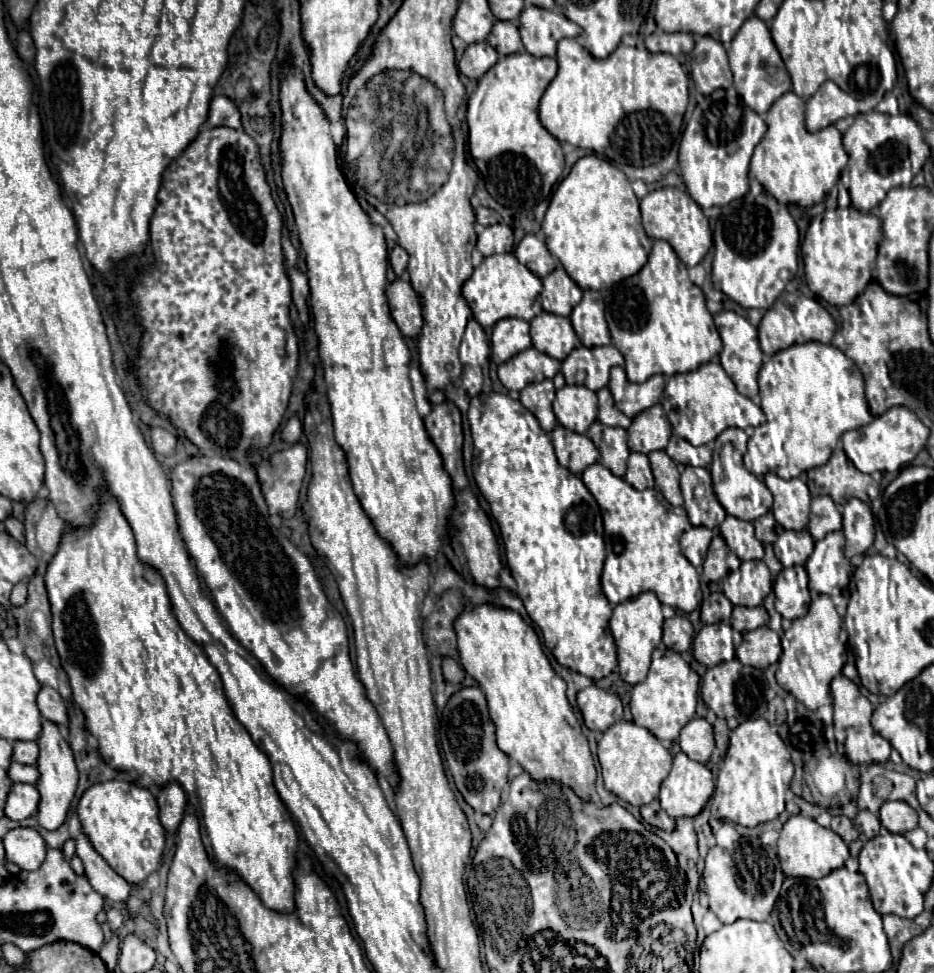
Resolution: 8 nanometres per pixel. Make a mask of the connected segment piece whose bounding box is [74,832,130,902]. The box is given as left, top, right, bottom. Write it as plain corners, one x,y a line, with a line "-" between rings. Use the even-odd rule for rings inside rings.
80,832
74,840
76,840
76,856
84,864
84,872
90,886
104,898
110,898
114,902
128,900
130,884
108,866
108,862
94,850
88,836

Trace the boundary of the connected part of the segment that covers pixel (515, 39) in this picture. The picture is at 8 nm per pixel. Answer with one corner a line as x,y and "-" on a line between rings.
498,20
488,36
488,44
500,54
500,56
508,56
508,54
516,54
524,50
524,44
520,40
518,34
518,26
514,22
502,22

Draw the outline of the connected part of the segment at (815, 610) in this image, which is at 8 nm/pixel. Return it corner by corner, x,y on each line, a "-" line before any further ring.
816,594
808,608
808,614
804,618
796,618
792,626
784,632
782,638
784,652
780,656
776,680
786,692
794,694
796,700
810,710
818,710
820,706
832,704
830,682
834,676
840,674
846,662
844,644
838,638
840,628
842,628
842,618
838,616
830,596

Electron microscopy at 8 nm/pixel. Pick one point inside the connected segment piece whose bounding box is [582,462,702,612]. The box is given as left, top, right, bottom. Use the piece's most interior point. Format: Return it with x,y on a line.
642,530

